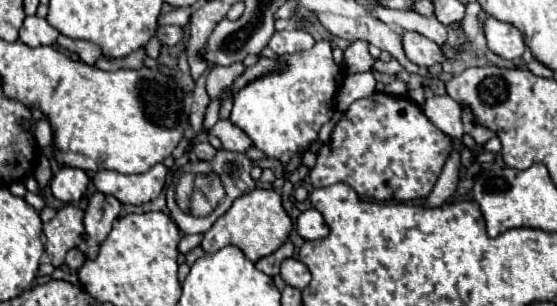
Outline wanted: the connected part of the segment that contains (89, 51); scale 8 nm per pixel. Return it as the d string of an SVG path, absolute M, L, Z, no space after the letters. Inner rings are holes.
M58 36L58 40L56 40L56 44L60 46L60 48L64 48L64 50L68 50L68 52L74 52L74 54L78 54L86 64L94 64L102 54L100 54L100 48L98 46L92 46L92 42L84 42L84 40L72 40L72 38L68 38L68 36Z

